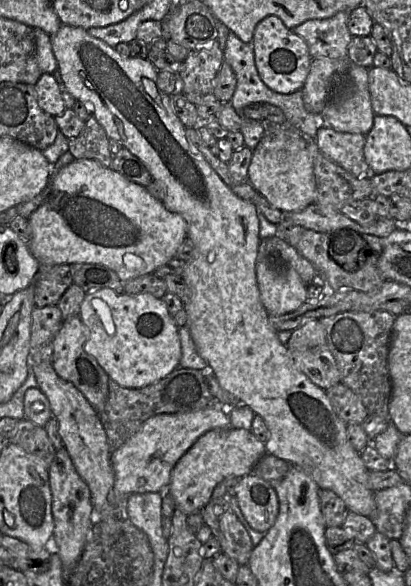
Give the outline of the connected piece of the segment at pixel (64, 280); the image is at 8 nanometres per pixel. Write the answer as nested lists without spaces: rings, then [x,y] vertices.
[[[68,264],[40,265],[33,282],[36,307],[57,305],[65,291],[73,284]]]

